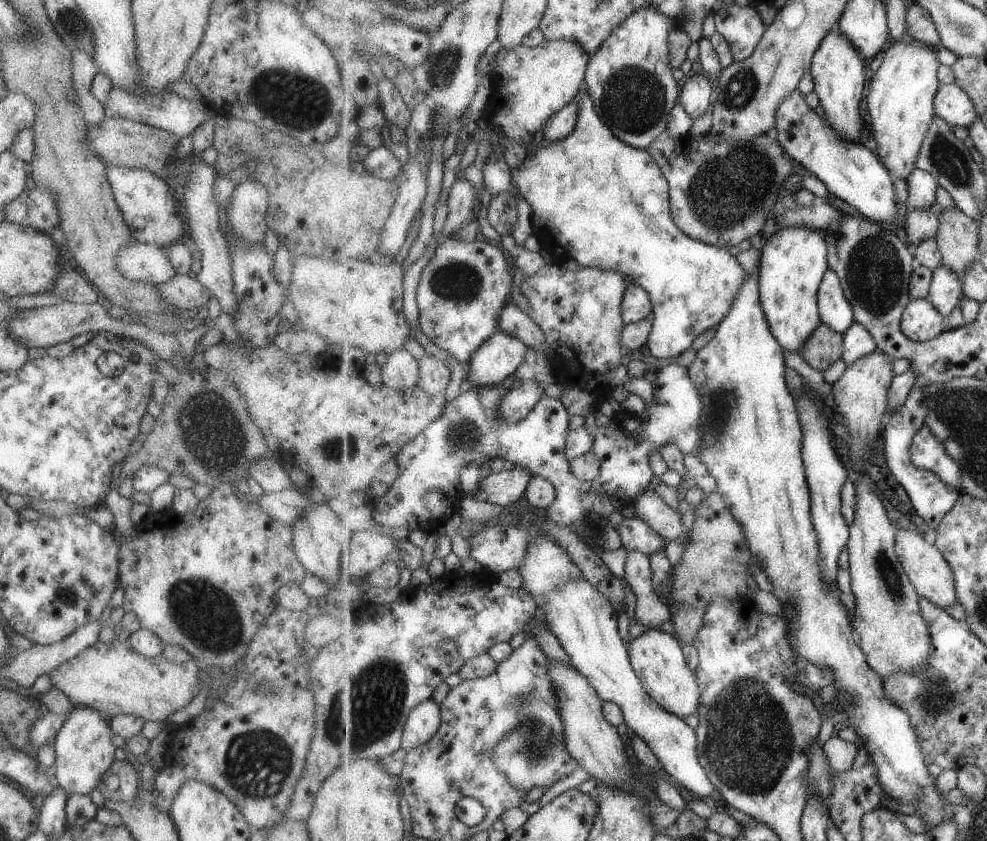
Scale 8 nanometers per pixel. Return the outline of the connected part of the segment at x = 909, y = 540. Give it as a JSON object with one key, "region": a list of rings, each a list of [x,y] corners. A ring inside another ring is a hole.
{"region":[[[899,529],[897,532],[897,542],[895,542],[897,556],[903,563],[905,572],[910,576],[912,583],[921,597],[929,598],[937,606],[953,606],[960,602],[957,596],[957,583],[955,582],[955,572],[949,564],[945,555],[937,548],[936,543],[929,544],[925,538],[919,536],[915,531]]]}

